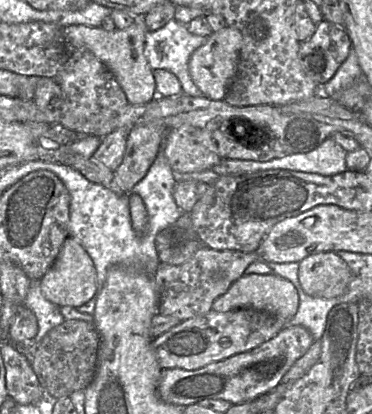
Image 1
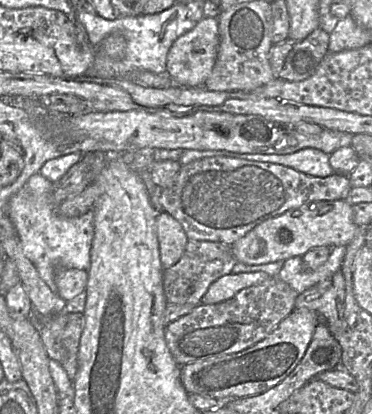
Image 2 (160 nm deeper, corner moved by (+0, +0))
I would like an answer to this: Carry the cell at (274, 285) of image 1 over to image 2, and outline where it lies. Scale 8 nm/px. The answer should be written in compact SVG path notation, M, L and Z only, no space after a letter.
M265 272L228 274L213 282L201 299L203 305L224 302L233 298L242 289L261 284L270 276Z

